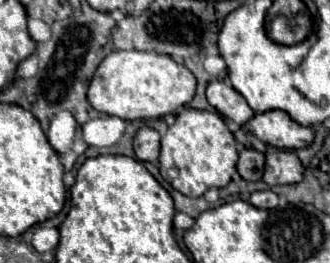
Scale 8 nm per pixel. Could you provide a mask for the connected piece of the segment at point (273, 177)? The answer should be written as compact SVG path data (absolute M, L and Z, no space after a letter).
M269 150L265 154L263 182L273 184L297 184L303 178L303 166L291 150Z

